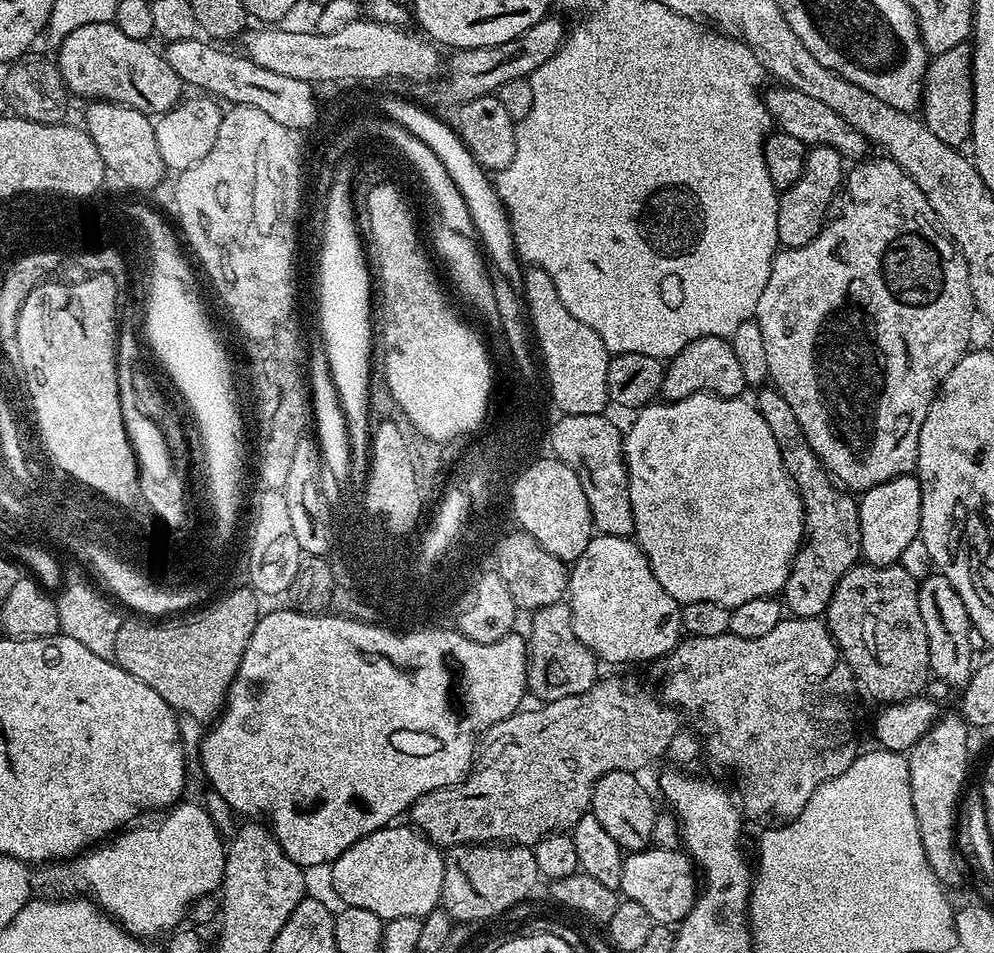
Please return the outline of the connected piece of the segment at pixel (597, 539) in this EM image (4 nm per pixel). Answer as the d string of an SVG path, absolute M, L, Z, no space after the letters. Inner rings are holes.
M603 534L593 535L592 540L586 546L586 550L582 550L580 557L571 565L568 573L568 590L566 593L566 603L570 614L572 615L572 625L574 626L574 634L578 638L578 642L582 642L582 646L586 646L596 655L597 661L608 664L640 664L643 660L656 660L668 655L682 639L682 629L680 627L680 610L681 603L670 594L666 594L666 590L662 586L662 582L658 582L658 578L654 578L654 570L648 565L648 559L644 556L635 539L626 536L606 536Z

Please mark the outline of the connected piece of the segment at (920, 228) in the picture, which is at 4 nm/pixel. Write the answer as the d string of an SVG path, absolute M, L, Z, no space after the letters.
M887 158L868 159L861 159L853 167L857 168L847 173L844 213L836 220L828 220L822 231L806 246L777 251L770 266L770 278L766 278L766 290L762 290L762 298L758 298L754 317L758 330L762 330L771 387L778 389L782 398L786 398L790 410L794 410L794 418L798 418L798 426L802 426L802 434L806 434L806 440L810 442L822 466L837 484L853 494L862 494L895 476L915 473L918 462L918 434L922 434L922 422L926 422L930 402L935 398L946 374L954 370L956 363L964 357L973 343L974 305L964 255L942 231L926 194L918 190L906 170L902 170L902 166Z

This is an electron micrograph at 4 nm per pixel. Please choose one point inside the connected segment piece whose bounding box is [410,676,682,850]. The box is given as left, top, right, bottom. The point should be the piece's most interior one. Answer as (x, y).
(534, 773)

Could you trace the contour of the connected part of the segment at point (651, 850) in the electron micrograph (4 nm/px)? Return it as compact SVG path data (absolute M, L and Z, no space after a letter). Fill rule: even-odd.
M649 846L642 852L625 855L619 891L623 899L643 906L657 925L676 926L694 906L698 895L698 872L687 851Z

